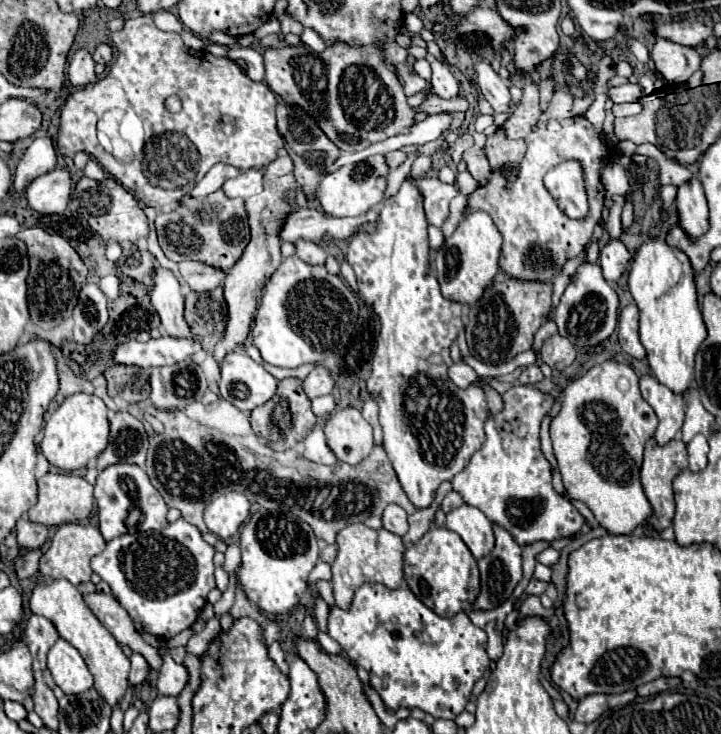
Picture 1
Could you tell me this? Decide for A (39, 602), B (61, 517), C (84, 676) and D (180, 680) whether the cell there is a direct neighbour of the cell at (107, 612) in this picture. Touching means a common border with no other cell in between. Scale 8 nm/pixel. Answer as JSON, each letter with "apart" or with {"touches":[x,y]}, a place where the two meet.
{"A":{"touches":[100,621]},"B":"apart","C":"apart","D":{"touches":[162,664]}}

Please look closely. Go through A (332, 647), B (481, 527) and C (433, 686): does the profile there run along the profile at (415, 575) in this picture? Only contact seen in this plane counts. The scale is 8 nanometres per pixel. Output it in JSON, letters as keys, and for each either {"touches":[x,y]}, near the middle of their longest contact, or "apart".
{"A":"apart","B":{"touches":[463,541]},"C":{"touches":[429,607]}}

